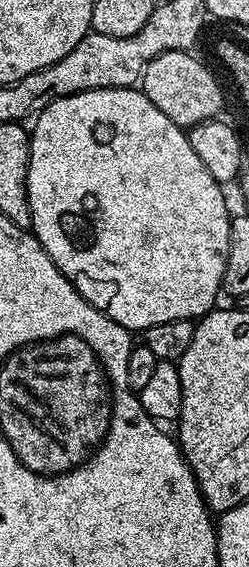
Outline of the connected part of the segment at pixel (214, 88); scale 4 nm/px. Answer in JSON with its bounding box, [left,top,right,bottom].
[139,51,225,129]

